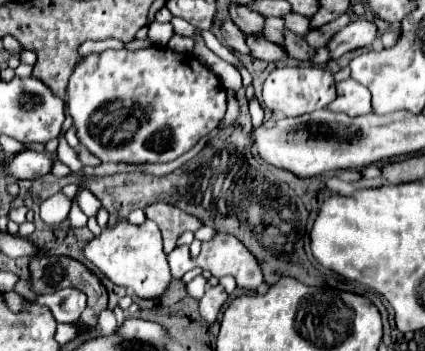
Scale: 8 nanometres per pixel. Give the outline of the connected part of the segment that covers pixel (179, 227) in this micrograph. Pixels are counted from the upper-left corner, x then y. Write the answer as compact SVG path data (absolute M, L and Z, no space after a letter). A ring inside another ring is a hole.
M154 203L146 207L144 213L148 219L152 219L160 227L166 253L170 253L176 247L176 241L184 231L198 231L204 225L198 217L188 215L182 209L168 203Z

